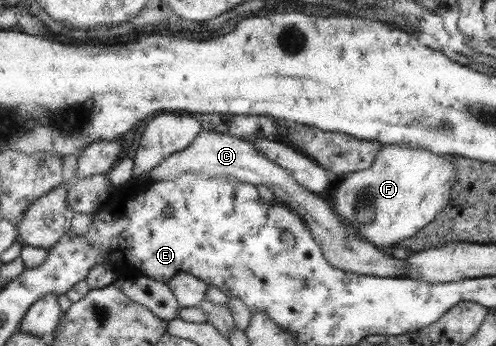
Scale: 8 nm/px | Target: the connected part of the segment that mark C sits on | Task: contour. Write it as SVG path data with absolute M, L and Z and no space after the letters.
M202 130L186 149L169 155L160 161L154 169L148 170L148 173L139 177L134 177L132 181L136 181L136 185L154 184L158 181L174 179L183 173L200 173L209 177L222 177L254 186L265 185L272 191L279 204L292 208L305 221L305 224L312 230L313 239L320 244L325 259L334 268L340 268L342 271L356 275L405 277L406 267L408 267L406 261L392 257L388 251L381 250L373 243L360 239L355 232L352 233L324 199L320 199L318 195L312 194L304 187L300 187L294 177L285 169L260 155L256 146L249 140Z

